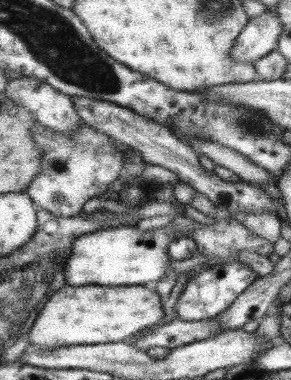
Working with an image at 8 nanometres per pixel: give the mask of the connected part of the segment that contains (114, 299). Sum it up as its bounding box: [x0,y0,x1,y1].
[28,286,163,349]

